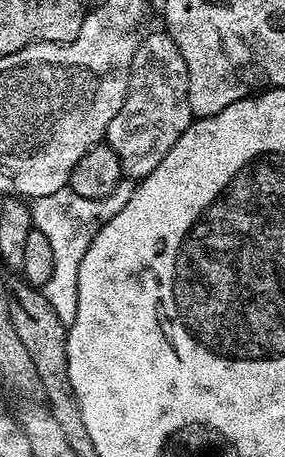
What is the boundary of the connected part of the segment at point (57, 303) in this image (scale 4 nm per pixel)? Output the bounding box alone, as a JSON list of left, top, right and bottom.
[31,183,132,327]

